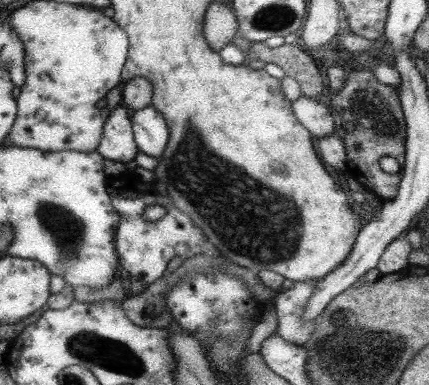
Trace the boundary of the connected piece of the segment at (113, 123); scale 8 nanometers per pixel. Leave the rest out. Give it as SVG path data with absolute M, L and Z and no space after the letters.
M118 103L111 110L103 126L100 144L95 151L103 159L120 163L133 160L137 155L138 149L133 139L131 120L128 119L122 103Z

